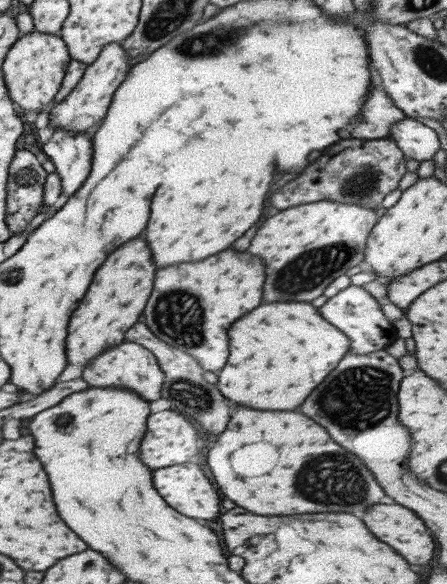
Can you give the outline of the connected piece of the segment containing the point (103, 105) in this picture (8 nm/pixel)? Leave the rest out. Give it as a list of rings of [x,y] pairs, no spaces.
[[[120,42],[106,43],[100,49],[98,57],[85,67],[81,78],[70,93],[61,102],[50,107],[49,114],[52,115],[52,120],[48,122],[48,126],[52,125],[52,129],[64,129],[72,133],[86,133],[94,123],[98,123],[106,115],[114,90],[126,78],[130,61]]]

